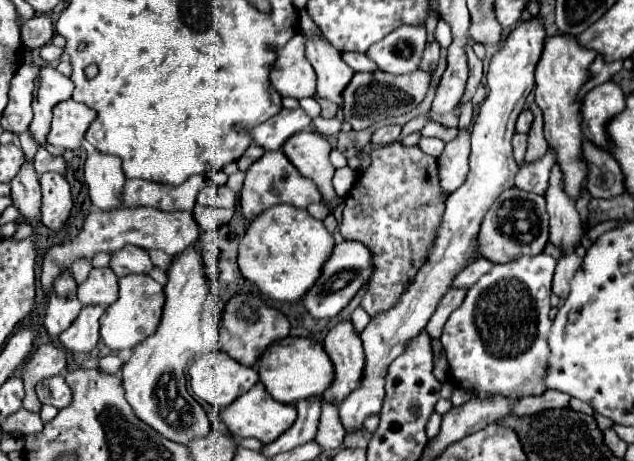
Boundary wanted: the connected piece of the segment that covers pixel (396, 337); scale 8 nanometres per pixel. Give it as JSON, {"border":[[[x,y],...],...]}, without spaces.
{"border":[[[540,18],[530,22],[522,22],[502,44],[500,52],[492,58],[488,70],[488,96],[482,104],[480,116],[472,126],[472,154],[470,154],[470,172],[466,182],[450,194],[446,200],[446,212],[442,218],[442,226],[438,230],[436,242],[428,254],[426,264],[416,274],[408,292],[400,298],[400,302],[370,320],[370,324],[360,334],[366,352],[364,380],[338,408],[340,420],[346,430],[358,430],[366,416],[378,414],[384,400],[384,376],[394,358],[398,358],[406,342],[414,338],[430,320],[436,310],[438,300],[448,292],[456,274],[466,266],[466,262],[474,256],[474,238],[480,230],[482,218],[488,212],[490,204],[506,190],[514,186],[514,176],[518,174],[520,164],[512,156],[512,136],[516,134],[516,118],[524,110],[524,102],[534,88],[534,70],[540,60],[544,48],[544,28],[540,26]]]}

